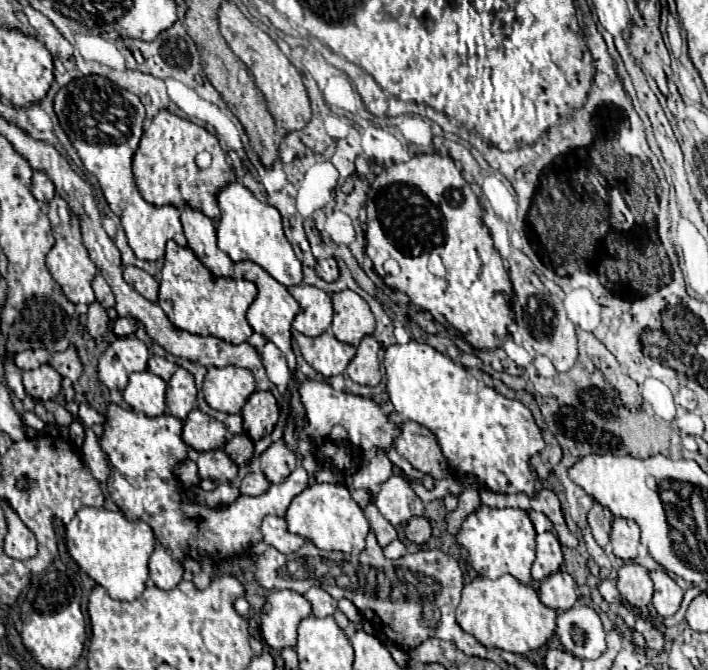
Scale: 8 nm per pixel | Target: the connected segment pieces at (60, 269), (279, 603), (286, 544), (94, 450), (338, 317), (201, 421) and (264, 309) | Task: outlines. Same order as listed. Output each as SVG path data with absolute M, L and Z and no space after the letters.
M58 196L48 204L48 218L52 222L52 234L56 238L56 244L52 246L52 250L46 256L46 266L48 266L50 274L60 284L62 292L66 294L66 298L72 304L92 304L96 298L94 298L94 292L92 292L90 284L94 280L96 266L88 258L88 250L82 244L82 232L80 232L78 218L74 216L74 212L66 204L66 200L58 198Z
M274 590L262 608L262 638L274 648L294 648L298 624L312 614L310 602L292 590Z
M266 516L262 522L262 536L268 546L274 546L282 554L292 554L300 546L304 546L304 538L298 534L290 534L286 528L286 520L280 516Z
M88 428L86 430L86 440L84 440L84 446L80 450L90 474L100 482L100 484L106 484L108 476L110 476L110 468L108 468L108 462L106 462L106 456L102 454L102 448L98 446L98 438L96 434Z
M352 290L332 294L334 320L332 334L346 344L358 346L360 340L374 332L374 316L362 296Z
M194 408L188 418L184 420L184 430L182 430L182 440L192 446L198 452L214 450L214 448L224 448L226 444L226 426L208 414L200 412Z
M250 260L236 262L234 264L234 276L242 276L242 278L246 278L246 280L250 280L250 282L256 284L258 296L256 296L256 300L248 308L248 314L246 314L248 324L254 328L254 332L266 336L266 340L274 342L286 354L288 366L290 366L290 370L294 374L296 372L296 358L294 358L294 352L292 352L292 320L298 314L298 302L290 296L290 292L286 290L286 286L282 286L264 268L260 268L258 264L254 264Z

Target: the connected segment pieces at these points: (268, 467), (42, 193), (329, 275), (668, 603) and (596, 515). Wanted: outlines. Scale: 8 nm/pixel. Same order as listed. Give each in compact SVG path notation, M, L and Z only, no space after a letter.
M278 440L266 452L260 454L260 466L266 478L270 478L272 484L278 484L278 482L284 482L288 474L298 466L298 458L286 446L284 440Z
M38 170L32 176L32 194L40 202L50 202L56 196L56 190L50 178L46 174L38 174Z
M334 258L326 261L317 261L316 273L326 282L333 282L339 277L339 268Z
M652 570L650 578L654 582L652 604L658 612L658 616L662 616L662 618L672 616L680 608L680 602L682 602L682 596L684 596L682 588L664 570Z
M594 502L592 510L588 512L588 524L590 524L590 530L592 530L592 536L594 540L606 548L608 546L608 536L610 536L610 524L612 524L612 512L604 506L600 506L598 502Z

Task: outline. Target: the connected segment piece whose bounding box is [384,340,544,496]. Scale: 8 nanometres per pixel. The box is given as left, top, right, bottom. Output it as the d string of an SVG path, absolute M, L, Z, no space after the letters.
M410 340L408 344L388 346L384 356L384 368L388 378L388 396L396 412L406 420L430 428L438 436L442 454L448 460L448 466L456 472L454 476L474 474L476 480L490 490L504 494L524 492L528 496L534 496L534 476L530 470L530 458L544 448L544 440L530 410L520 400L510 400L498 394L494 388L484 386L464 366L454 364L448 356L416 340Z

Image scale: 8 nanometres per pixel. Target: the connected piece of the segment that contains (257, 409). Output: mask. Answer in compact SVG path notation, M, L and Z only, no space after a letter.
M256 390L246 406L242 408L242 420L244 420L244 430L246 434L256 442L264 436L270 436L276 422L280 416L280 406L272 392L262 392Z

